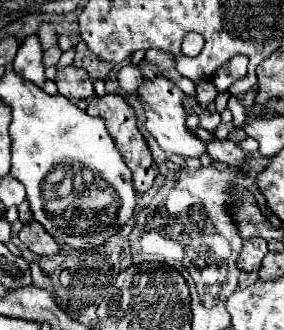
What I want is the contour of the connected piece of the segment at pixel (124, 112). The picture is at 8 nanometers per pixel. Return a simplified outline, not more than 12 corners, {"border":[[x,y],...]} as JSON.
{"border":[[122,96],[90,100],[132,170],[136,192],[152,188],[158,166]]}

